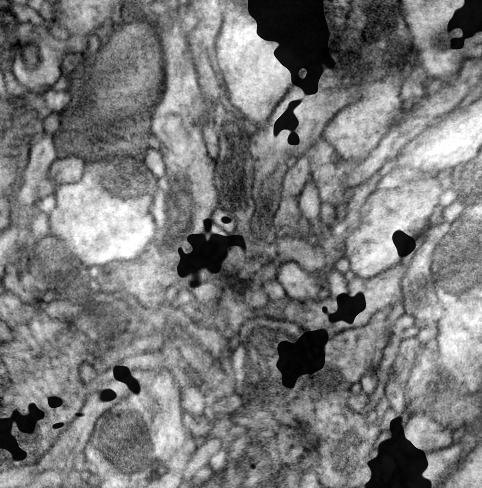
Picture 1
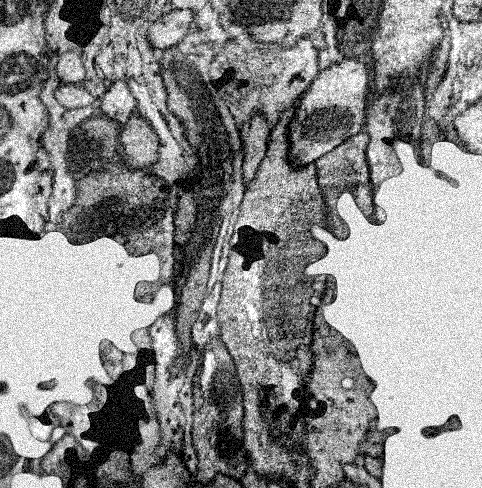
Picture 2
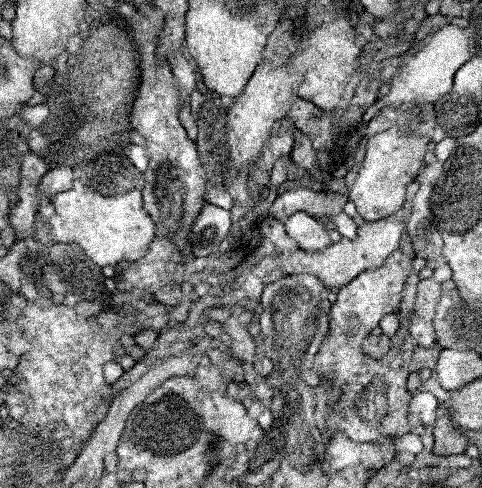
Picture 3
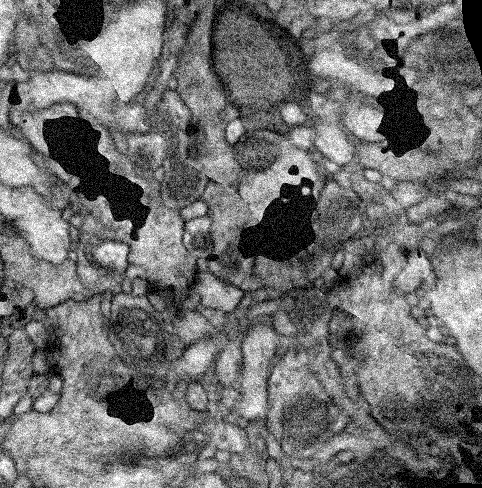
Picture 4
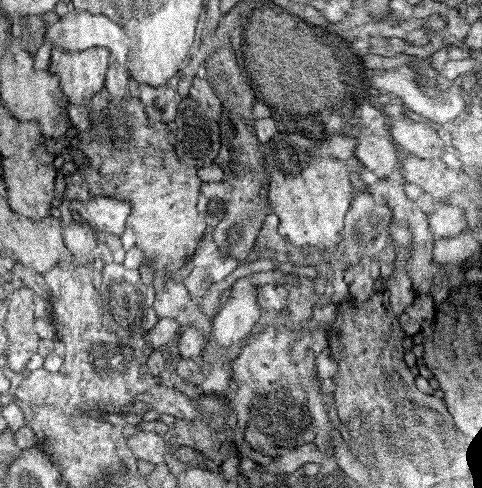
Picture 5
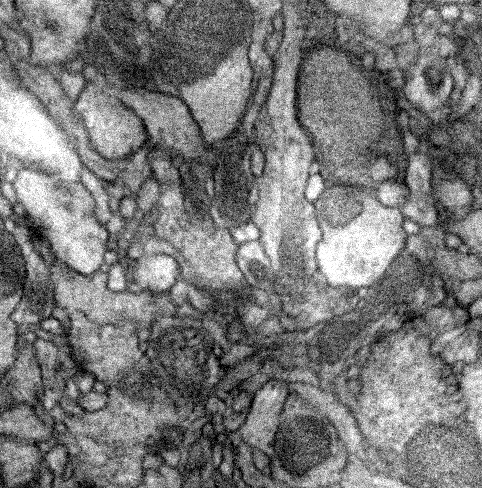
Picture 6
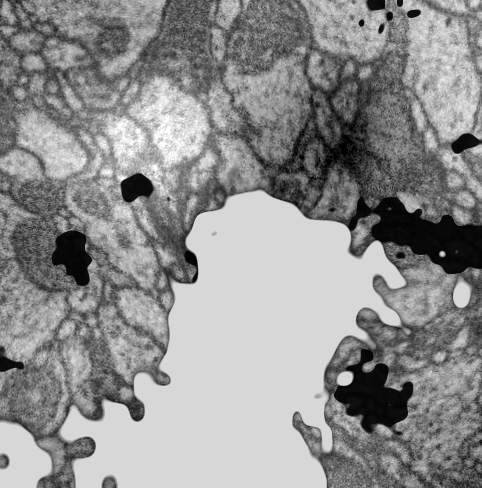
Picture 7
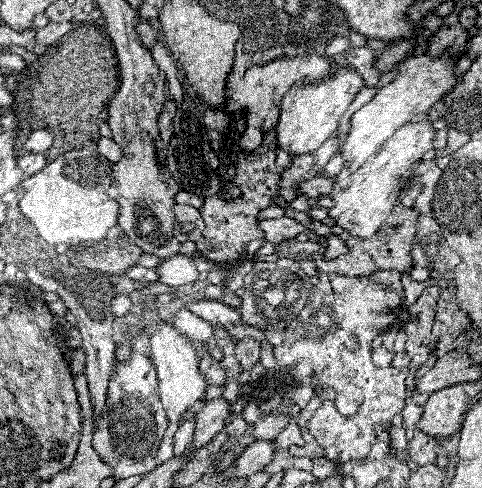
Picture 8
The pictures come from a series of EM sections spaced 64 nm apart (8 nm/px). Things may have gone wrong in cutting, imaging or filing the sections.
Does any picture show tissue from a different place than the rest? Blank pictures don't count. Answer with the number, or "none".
2

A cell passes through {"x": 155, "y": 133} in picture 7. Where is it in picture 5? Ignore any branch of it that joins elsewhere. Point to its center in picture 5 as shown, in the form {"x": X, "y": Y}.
{"x": 83, "y": 77}

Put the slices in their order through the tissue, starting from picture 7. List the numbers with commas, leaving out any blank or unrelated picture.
7, 3, 1, 6, 8, 4, 5

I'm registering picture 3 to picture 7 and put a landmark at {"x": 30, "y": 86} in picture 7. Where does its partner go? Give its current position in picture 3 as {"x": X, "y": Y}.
{"x": 451, "y": 5}

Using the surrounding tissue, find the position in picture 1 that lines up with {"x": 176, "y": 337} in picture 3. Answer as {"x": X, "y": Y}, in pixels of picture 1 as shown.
{"x": 148, "y": 345}

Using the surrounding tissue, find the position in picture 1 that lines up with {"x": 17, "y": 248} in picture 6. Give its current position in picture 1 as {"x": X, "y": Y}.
{"x": 439, "y": 247}

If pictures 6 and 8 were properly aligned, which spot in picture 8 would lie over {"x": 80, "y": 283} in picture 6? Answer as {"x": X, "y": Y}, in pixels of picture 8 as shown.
{"x": 376, "y": 242}

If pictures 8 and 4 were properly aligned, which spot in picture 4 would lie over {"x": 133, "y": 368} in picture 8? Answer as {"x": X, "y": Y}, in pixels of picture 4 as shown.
{"x": 287, "y": 376}

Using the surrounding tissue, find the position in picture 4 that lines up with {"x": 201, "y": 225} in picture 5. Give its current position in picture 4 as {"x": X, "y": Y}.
{"x": 192, "y": 258}

